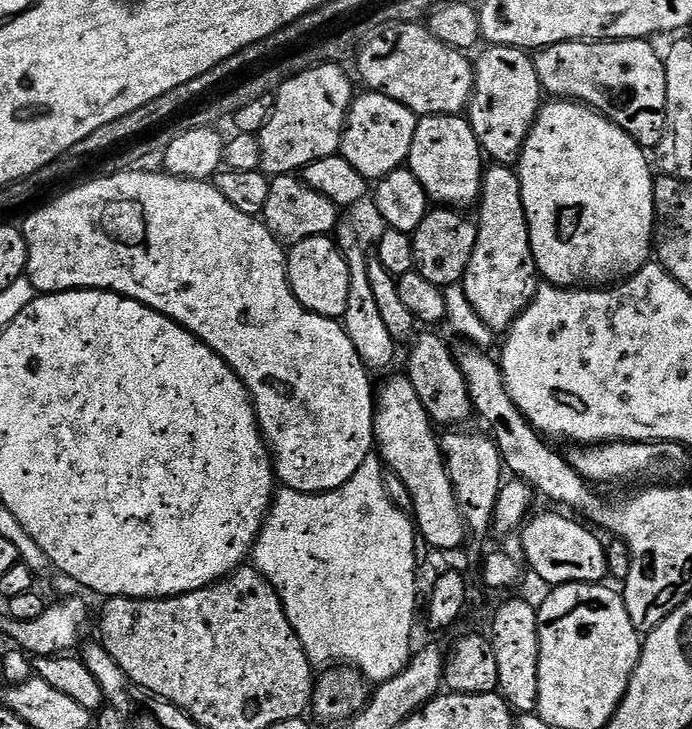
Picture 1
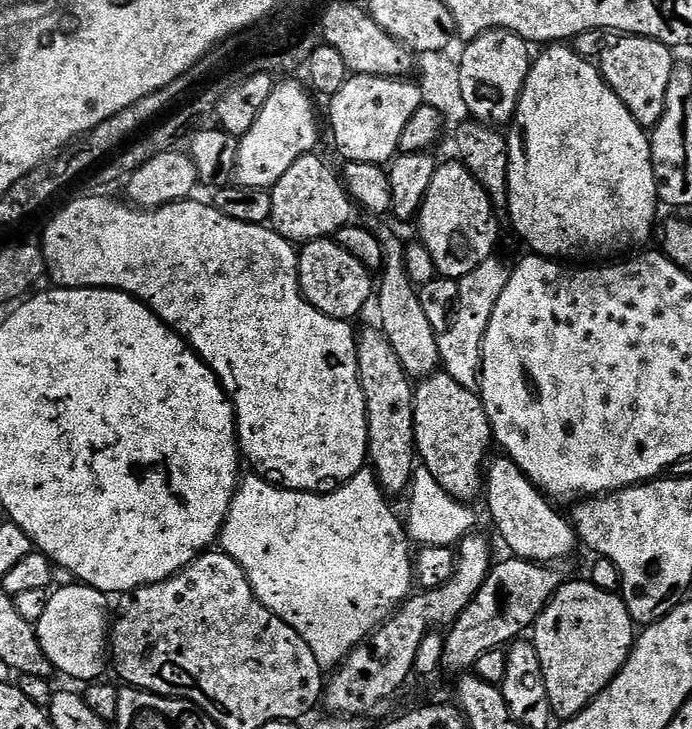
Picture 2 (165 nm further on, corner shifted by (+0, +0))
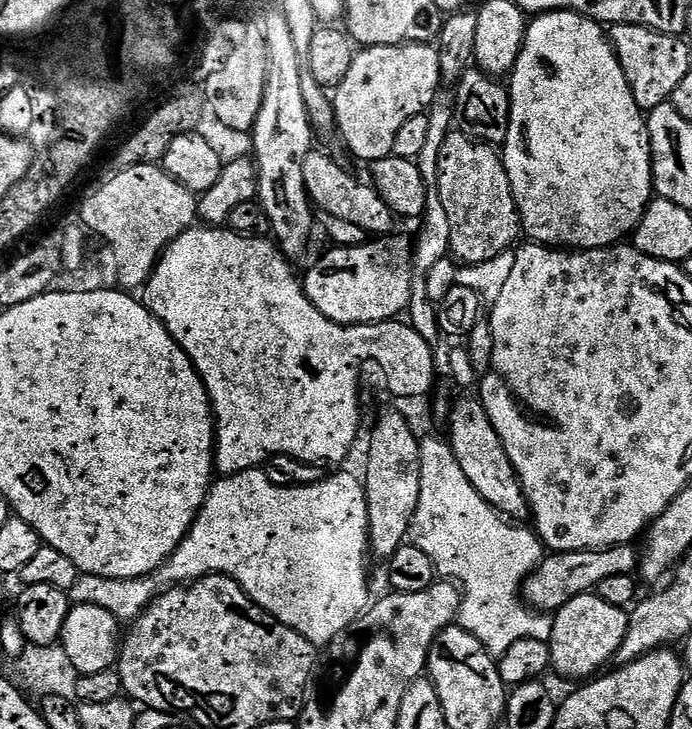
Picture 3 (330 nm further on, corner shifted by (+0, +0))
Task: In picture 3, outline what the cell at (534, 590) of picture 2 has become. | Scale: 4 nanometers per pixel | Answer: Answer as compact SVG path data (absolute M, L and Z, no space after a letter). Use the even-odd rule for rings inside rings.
M622 544L615 548L601 548L599 552L595 552L594 550L552 552L551 554L545 555L537 568L524 581L522 599L529 608L535 611L541 614L552 614L555 613L557 608L566 606L566 602L570 602L570 598L589 595L598 586L598 582L602 582L603 579L614 578L614 574L632 576L637 571L637 568L638 552L632 544Z

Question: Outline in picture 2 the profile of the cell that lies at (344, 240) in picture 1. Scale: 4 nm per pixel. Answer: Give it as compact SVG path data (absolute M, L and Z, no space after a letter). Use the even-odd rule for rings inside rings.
M379 327L360 328L356 337L358 350L358 374L362 394L366 398L366 414L368 415L368 460L376 474L376 481L389 497L407 493L412 482L412 473L418 464L414 430L414 380L403 369L402 362L394 352L394 347L387 341L387 336Z

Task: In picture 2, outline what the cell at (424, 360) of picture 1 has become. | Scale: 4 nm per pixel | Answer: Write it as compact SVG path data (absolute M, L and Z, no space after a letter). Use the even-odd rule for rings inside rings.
M371 217L366 226L378 238L382 246L384 267L380 270L376 286L376 303L378 302L378 316L381 320L381 331L387 336L387 341L394 347L398 360L403 369L413 380L421 380L437 373L440 365L438 354L438 334L427 321L423 313L419 291L406 274L405 268L405 239L400 238L381 217Z

